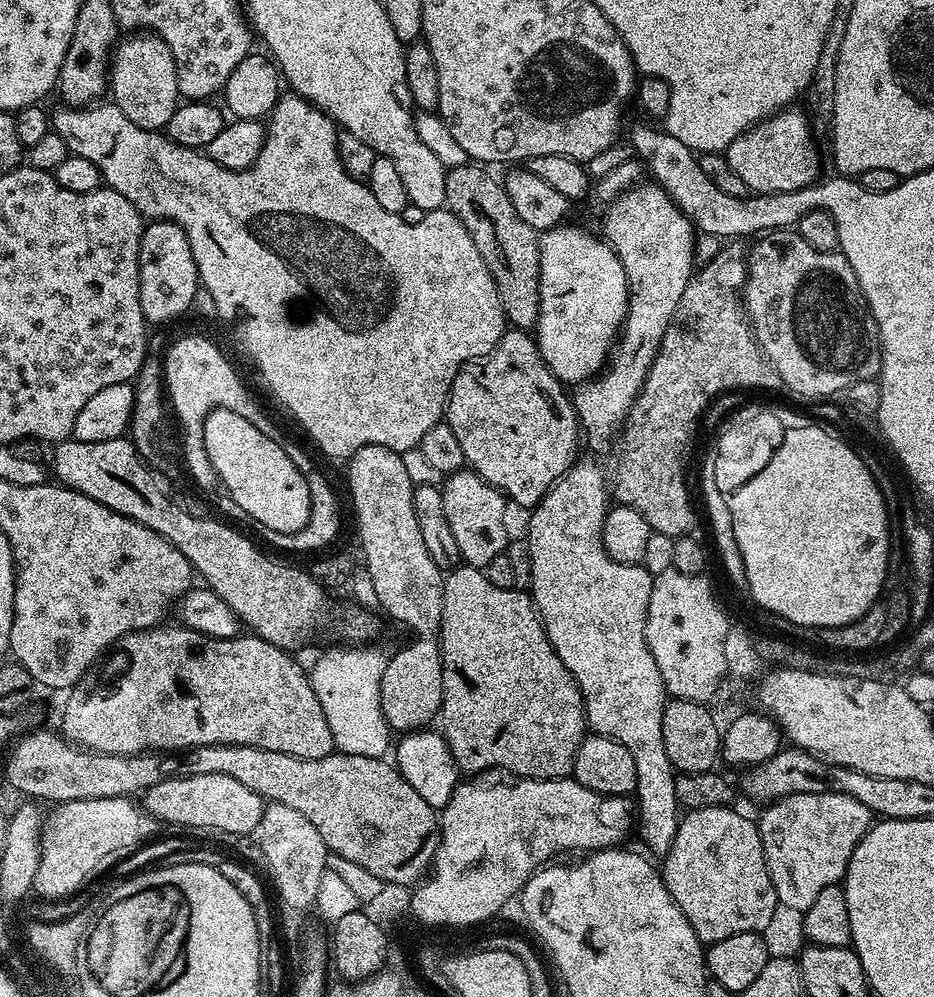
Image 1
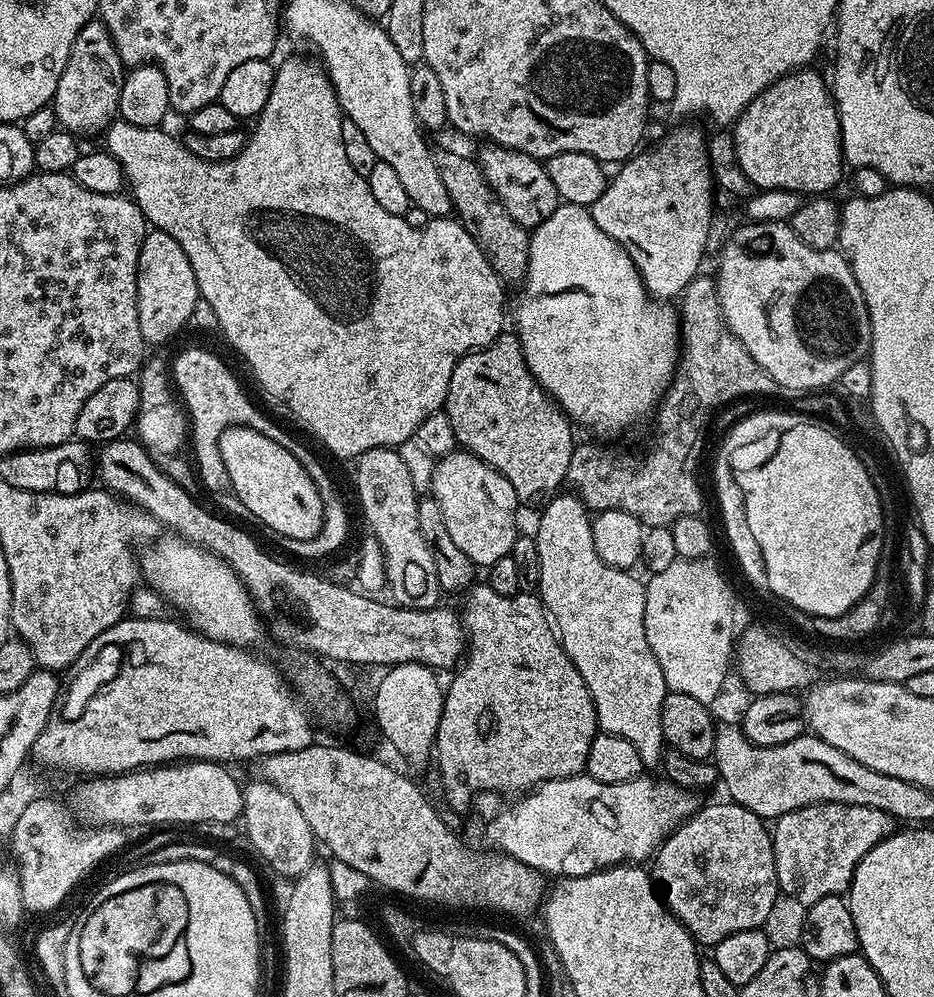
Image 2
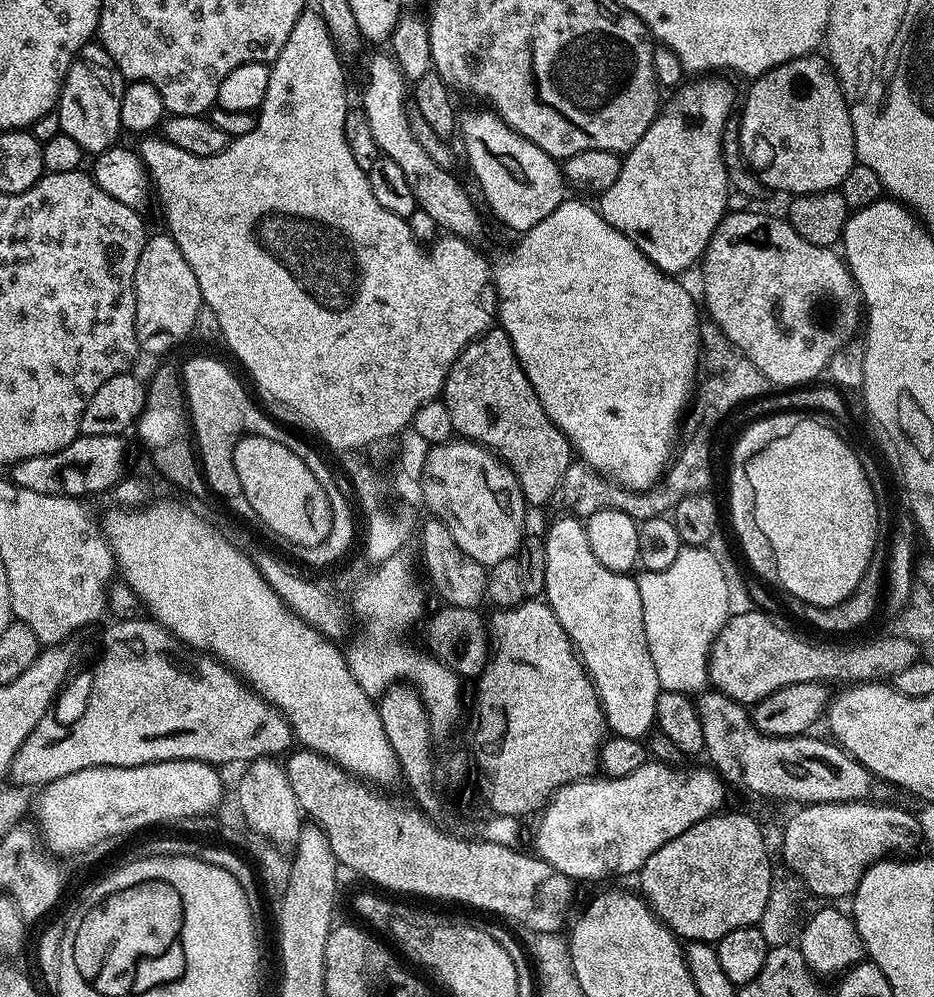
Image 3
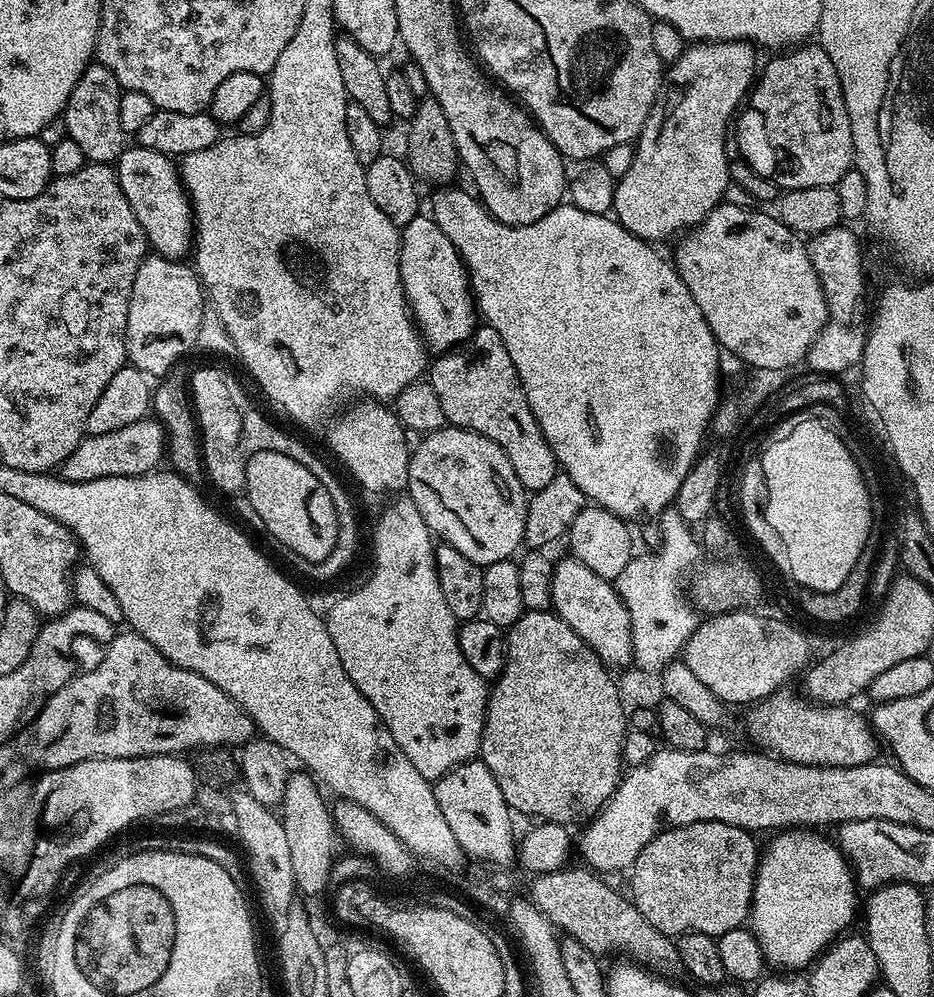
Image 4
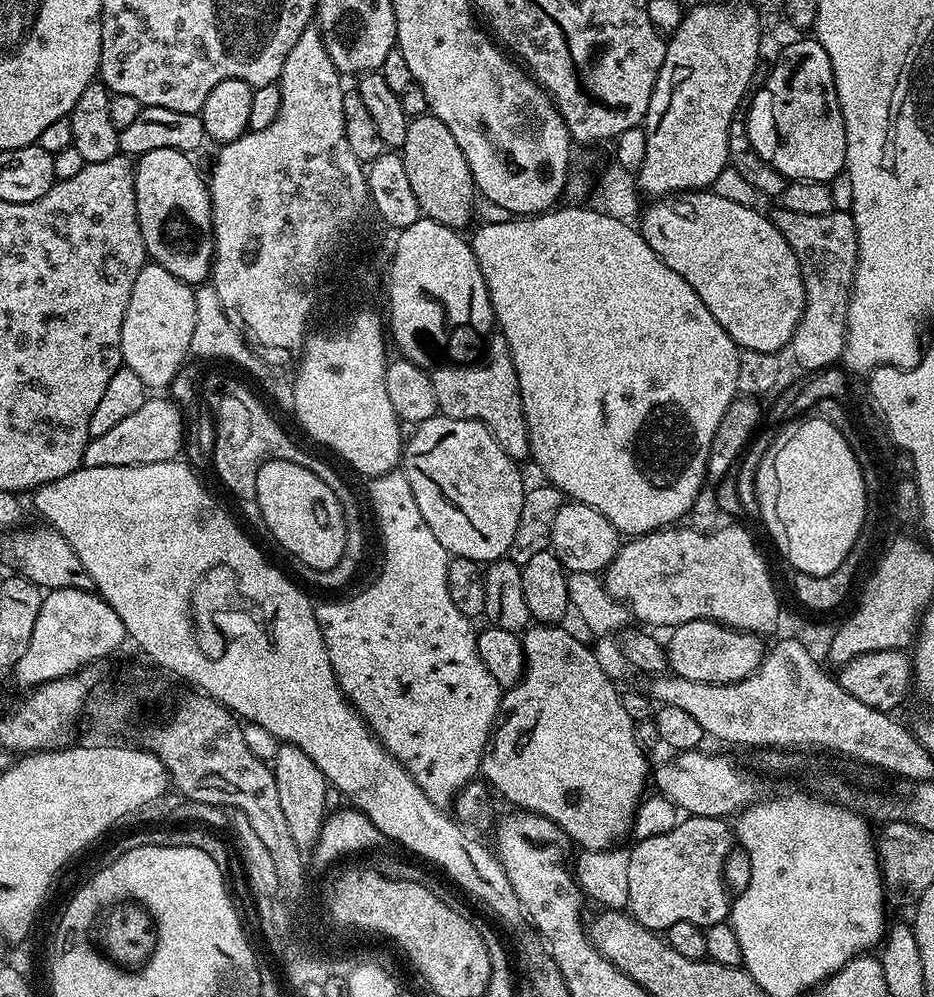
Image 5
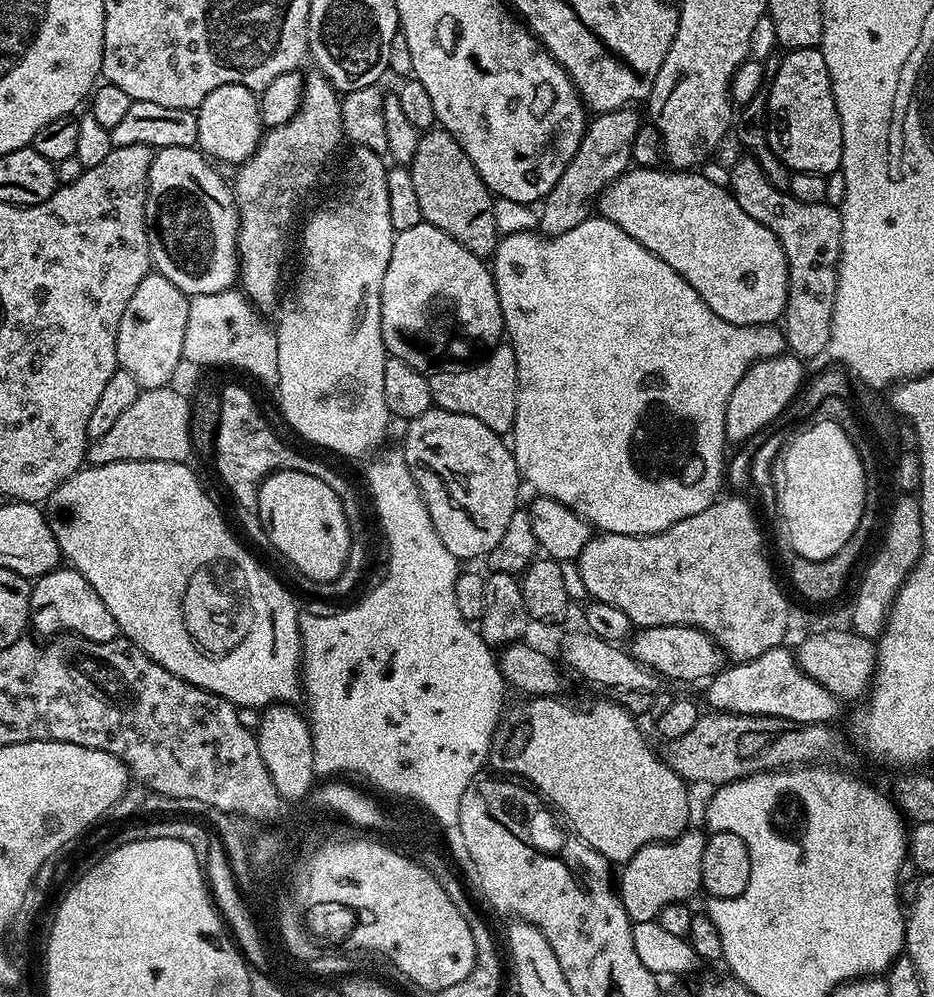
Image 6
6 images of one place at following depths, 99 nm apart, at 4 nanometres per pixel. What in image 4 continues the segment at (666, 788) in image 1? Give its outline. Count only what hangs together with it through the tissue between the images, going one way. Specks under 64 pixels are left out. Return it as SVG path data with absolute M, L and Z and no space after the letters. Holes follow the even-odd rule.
M557 559L552 570L552 608L556 615L561 616L572 627L574 634L582 637L596 651L605 665L631 665L633 656L630 614L613 588L613 581L603 580L581 560L567 559Z

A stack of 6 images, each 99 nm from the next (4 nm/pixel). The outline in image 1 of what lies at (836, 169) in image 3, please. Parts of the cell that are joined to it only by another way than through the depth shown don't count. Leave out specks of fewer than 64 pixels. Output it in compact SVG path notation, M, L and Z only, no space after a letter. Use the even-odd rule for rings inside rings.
M781 110L760 121L730 142L726 155L730 170L746 182L749 193L773 196L779 192L795 194L807 184L815 185L820 172L820 156L812 149L812 128L800 112Z

